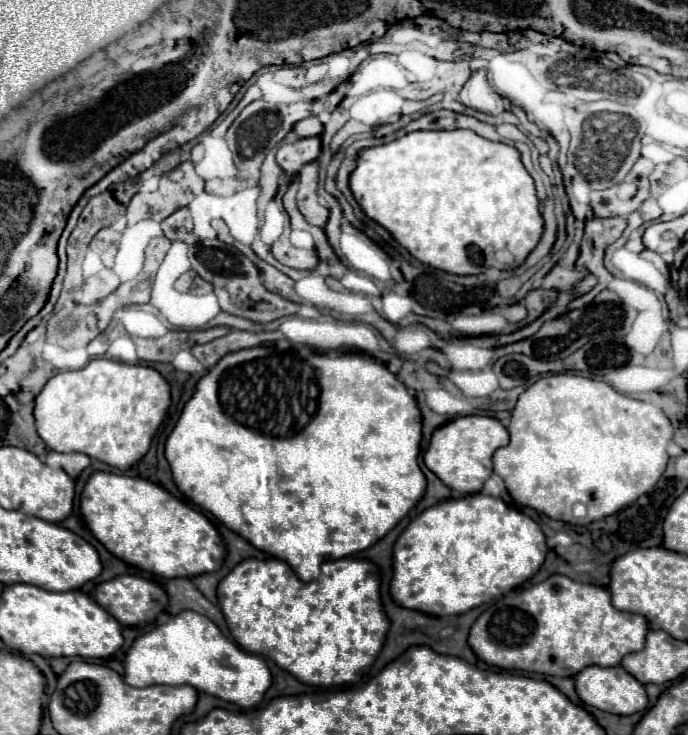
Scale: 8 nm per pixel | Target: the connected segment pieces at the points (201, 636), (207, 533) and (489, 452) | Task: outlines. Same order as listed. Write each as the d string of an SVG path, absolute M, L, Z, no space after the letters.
M181 611L167 623L135 639L125 657L125 683L137 687L193 685L197 691L249 709L263 701L271 685L271 673L263 657L247 653L229 641L209 617Z
M97 471L81 493L81 515L91 533L119 559L159 577L195 577L221 567L225 541L209 519L151 481Z
M483 415L457 417L435 429L431 445L423 455L423 461L447 487L457 489L463 495L477 493L483 489L485 479L493 473L491 469L493 453L499 447L505 447L507 443L509 443L509 433L497 419Z

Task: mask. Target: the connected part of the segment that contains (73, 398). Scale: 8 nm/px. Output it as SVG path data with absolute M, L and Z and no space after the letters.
M95 359L79 371L65 371L47 381L35 399L35 425L45 445L57 453L85 453L121 471L131 469L151 447L151 439L171 405L171 387L151 367L127 365L113 359Z

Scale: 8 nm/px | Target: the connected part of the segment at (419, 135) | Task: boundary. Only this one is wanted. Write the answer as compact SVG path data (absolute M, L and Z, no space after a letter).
M465 129L413 131L387 145L363 149L357 159L357 169L351 173L351 191L365 215L383 225L415 259L455 275L477 273L477 265L467 255L469 245L477 245L485 253L485 267L499 271L517 269L535 249L545 229L535 183L525 171L519 151Z

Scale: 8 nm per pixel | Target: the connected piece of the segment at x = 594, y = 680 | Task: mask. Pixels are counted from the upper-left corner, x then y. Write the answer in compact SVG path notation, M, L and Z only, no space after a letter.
M599 665L585 667L581 673L575 675L575 687L577 687L577 695L583 703L597 707L601 711L607 711L607 713L615 713L615 715L633 715L637 711L643 711L649 703L645 685L639 683L633 675L629 675L621 665L611 667L611 669L605 669Z

